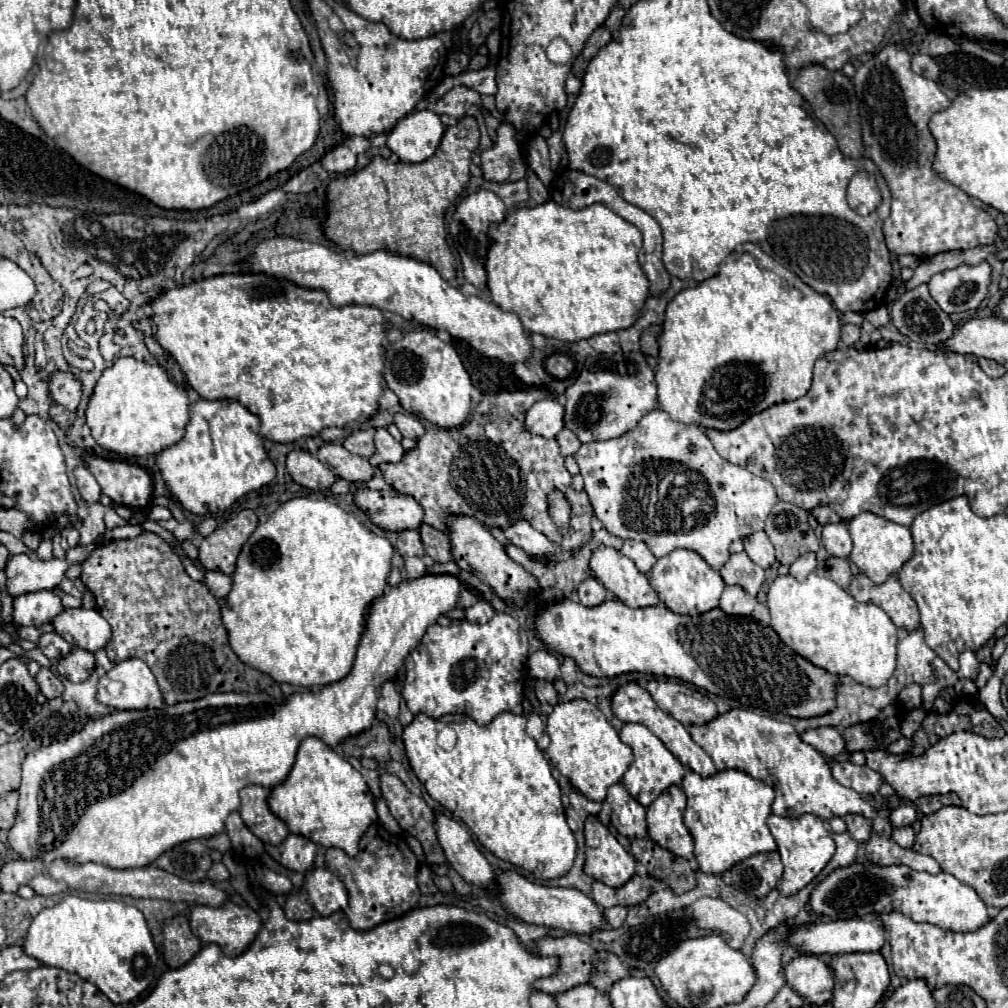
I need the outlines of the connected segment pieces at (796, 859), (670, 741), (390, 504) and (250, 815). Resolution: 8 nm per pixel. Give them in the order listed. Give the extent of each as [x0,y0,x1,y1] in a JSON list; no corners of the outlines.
[[768,815,836,895],[612,683,716,777],[354,489,424,531],[240,785,288,845]]

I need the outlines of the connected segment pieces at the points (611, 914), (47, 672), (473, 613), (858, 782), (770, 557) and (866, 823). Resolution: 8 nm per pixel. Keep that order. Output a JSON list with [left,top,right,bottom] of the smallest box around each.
[[604,905,628,929],[36,667,64,701],[464,599,496,623],[832,761,882,795],[744,531,776,569],[844,815,872,845]]

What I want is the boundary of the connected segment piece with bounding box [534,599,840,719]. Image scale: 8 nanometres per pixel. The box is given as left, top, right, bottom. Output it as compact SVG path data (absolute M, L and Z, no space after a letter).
M562 599L536 615L536 633L548 645L548 649L572 657L578 667L592 677L618 677L622 673L650 673L672 679L688 681L712 695L738 701L742 707L760 709L760 713L780 713L798 719L822 717L836 709L836 689L840 677L812 665L808 659L786 647L776 631L752 617L732 617L720 609L712 609L704 615L676 615L662 605L630 609L618 599L604 601L598 607L584 607L572 599Z

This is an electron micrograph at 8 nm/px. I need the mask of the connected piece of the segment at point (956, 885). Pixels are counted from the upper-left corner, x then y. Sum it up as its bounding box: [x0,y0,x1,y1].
[810,863,988,931]

